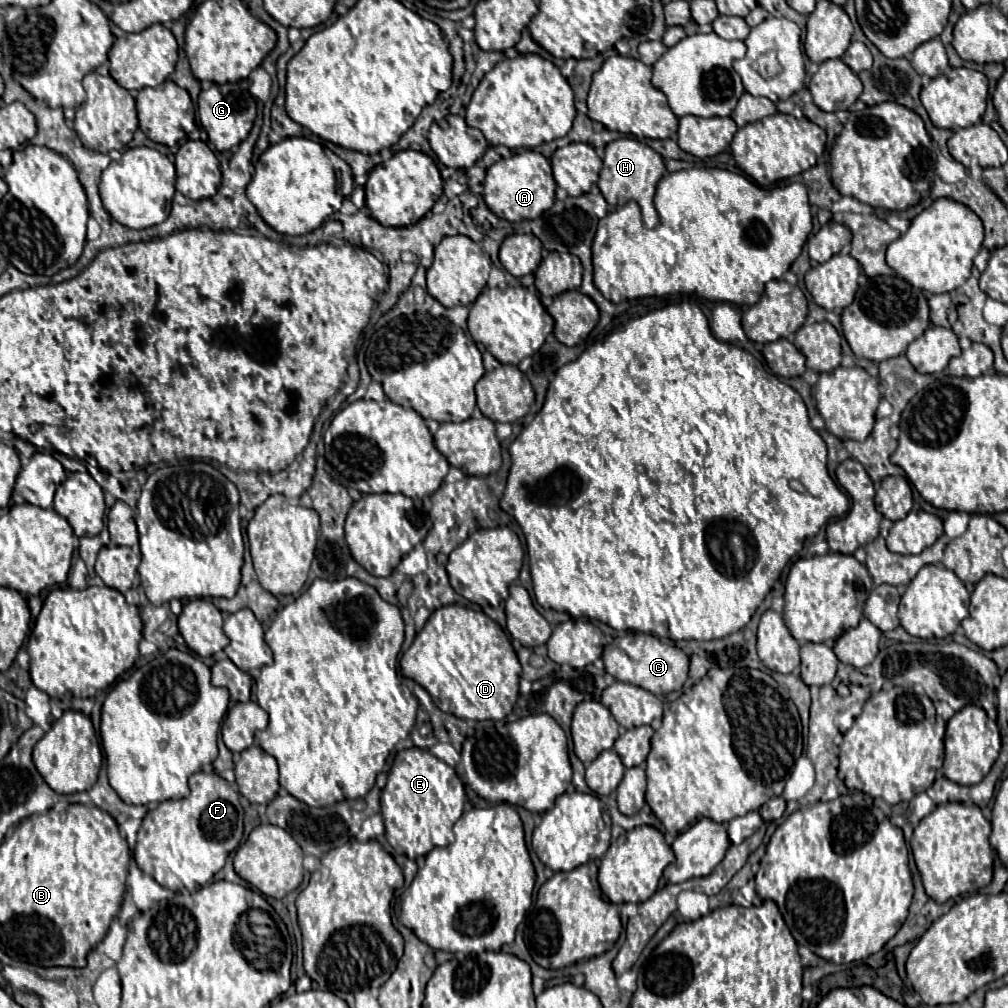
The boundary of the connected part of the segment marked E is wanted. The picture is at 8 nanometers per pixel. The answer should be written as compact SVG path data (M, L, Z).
M411 748L399 752L389 772L387 786L381 792L381 816L387 842L395 852L403 852L409 860L425 856L437 846L453 844L453 824L463 814L465 798L461 778L429 750Z

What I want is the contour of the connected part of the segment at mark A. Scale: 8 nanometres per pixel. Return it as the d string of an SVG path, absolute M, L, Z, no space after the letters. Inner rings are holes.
M525 150L509 158L501 158L497 164L493 164L487 170L483 188L485 188L483 198L485 204L491 208L491 212L495 212L503 220L521 222L539 218L547 208L551 208L551 204L555 202L557 184L553 180L549 160L539 152Z

